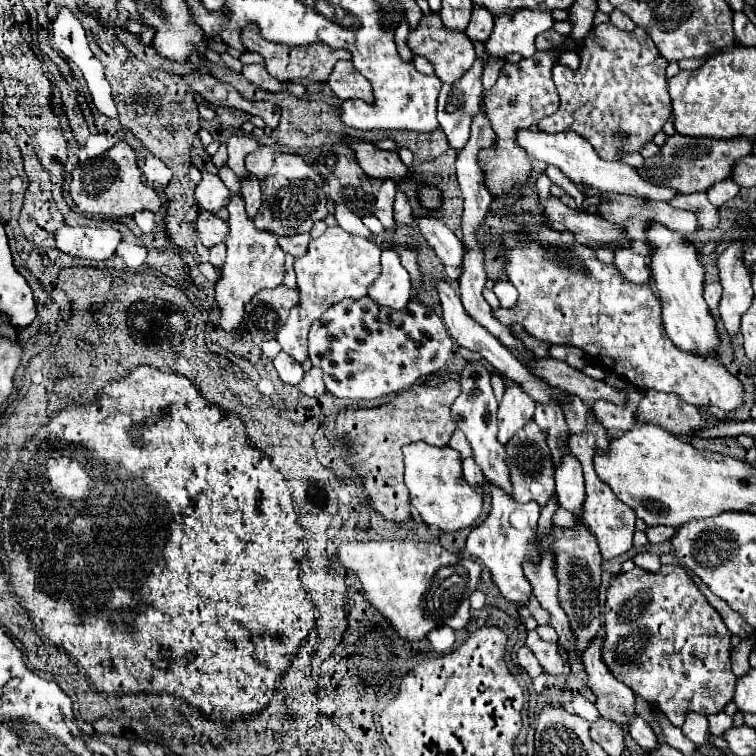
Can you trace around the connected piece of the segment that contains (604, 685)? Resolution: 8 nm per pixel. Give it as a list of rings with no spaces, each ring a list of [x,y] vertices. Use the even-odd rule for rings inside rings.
[[[600,633],[592,637],[592,645],[588,645],[588,649],[584,649],[582,653],[586,671],[590,675],[588,687],[598,697],[596,707],[600,715],[604,715],[606,719],[618,725],[626,725],[634,715],[634,693],[632,689],[628,689],[628,685],[624,685],[622,681],[614,677],[608,665],[604,665],[604,659],[600,657],[602,643],[604,639]]]

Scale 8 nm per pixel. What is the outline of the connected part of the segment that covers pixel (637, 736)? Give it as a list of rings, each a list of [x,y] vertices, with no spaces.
[[[636,713],[636,721],[632,721],[632,725],[628,725],[628,733],[630,733],[630,737],[632,737],[642,749],[646,749],[646,751],[650,751],[650,749],[654,749],[654,747],[658,745],[656,735],[654,735],[650,723],[644,721],[638,713]]]

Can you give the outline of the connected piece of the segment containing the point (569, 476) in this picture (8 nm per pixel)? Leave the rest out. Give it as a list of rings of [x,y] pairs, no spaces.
[[[564,443],[560,449],[564,449],[564,465],[556,469],[556,495],[564,509],[576,511],[586,499],[580,461],[572,457],[572,449],[568,449],[568,443]]]

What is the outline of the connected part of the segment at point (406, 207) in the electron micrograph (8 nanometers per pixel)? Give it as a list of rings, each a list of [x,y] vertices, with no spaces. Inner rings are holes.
[[[398,187],[396,189],[396,201],[394,201],[394,219],[398,225],[408,225],[414,227],[414,213],[410,207],[410,201],[406,197],[406,193]]]

